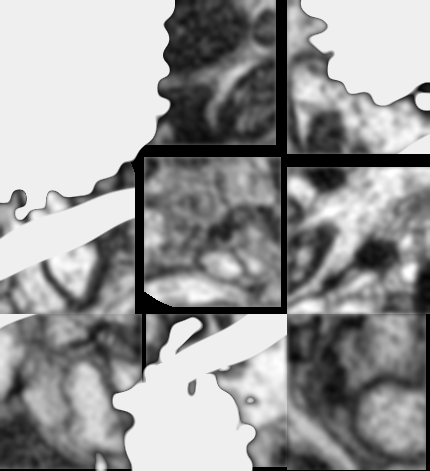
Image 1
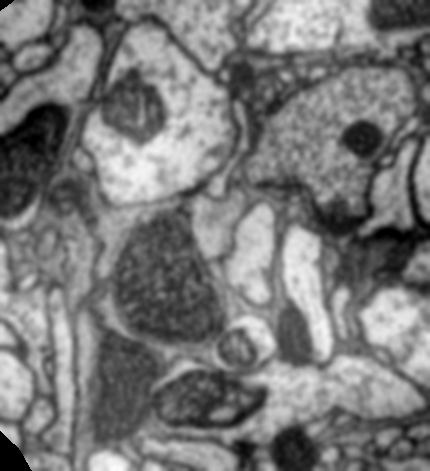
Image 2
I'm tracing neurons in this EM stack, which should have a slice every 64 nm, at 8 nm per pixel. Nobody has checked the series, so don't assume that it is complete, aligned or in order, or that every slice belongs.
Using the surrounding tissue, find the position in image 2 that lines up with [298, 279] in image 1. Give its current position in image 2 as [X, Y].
[215, 421]

